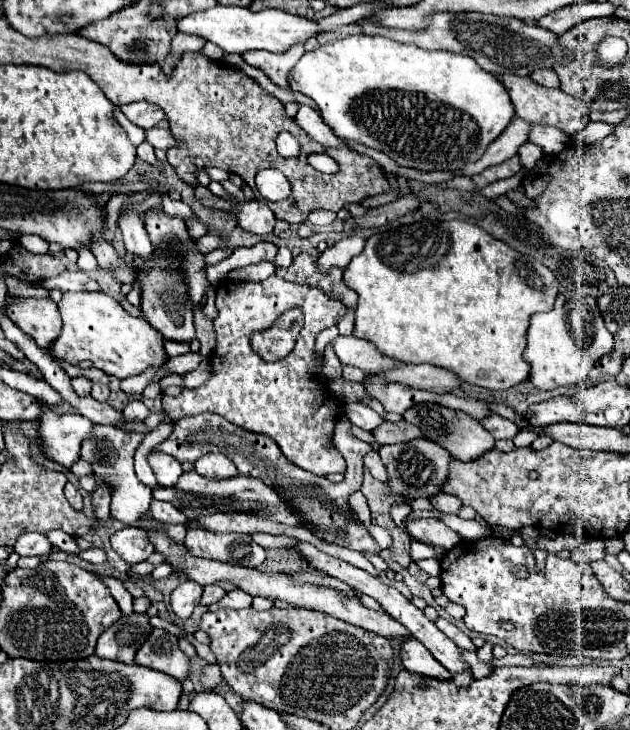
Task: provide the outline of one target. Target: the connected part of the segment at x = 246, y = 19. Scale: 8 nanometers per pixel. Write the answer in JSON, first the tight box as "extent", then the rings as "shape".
{"extent":[177,5,325,53],"shape":[[[215,5],[209,11],[201,11],[201,13],[193,13],[187,15],[185,19],[177,21],[177,27],[181,33],[195,33],[205,37],[207,41],[219,45],[221,49],[225,49],[227,53],[245,53],[249,49],[265,49],[271,53],[285,53],[289,51],[293,45],[305,43],[311,37],[319,37],[321,33],[325,33],[317,21],[287,13],[287,11],[279,11],[279,9],[265,9],[265,11],[251,11],[245,7],[225,7],[225,5]]]}

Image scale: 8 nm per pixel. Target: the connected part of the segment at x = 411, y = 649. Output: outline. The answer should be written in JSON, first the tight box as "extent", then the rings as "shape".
{"extent":[401,639,451,681],"shape":[[[413,639],[403,641],[401,661],[403,661],[403,667],[411,673],[441,679],[441,681],[451,679],[451,673],[445,671],[445,667],[441,667],[441,663],[437,663],[437,659],[433,659],[433,655],[429,655],[425,645],[419,643],[417,639],[415,641]]]}

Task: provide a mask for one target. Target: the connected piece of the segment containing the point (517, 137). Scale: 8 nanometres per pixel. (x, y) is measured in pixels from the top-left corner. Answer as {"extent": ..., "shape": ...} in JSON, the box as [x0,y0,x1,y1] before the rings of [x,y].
{"extent":[463,117,531,177],"shape":[[[515,117],[509,123],[509,127],[489,145],[489,151],[485,151],[485,155],[477,163],[469,163],[469,167],[463,167],[463,175],[471,177],[491,165],[503,163],[503,161],[511,159],[513,155],[517,155],[519,147],[529,141],[529,129],[531,129],[531,125],[527,121]]]}

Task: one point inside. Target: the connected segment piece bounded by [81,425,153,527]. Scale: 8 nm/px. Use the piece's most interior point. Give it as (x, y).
(109, 451)

